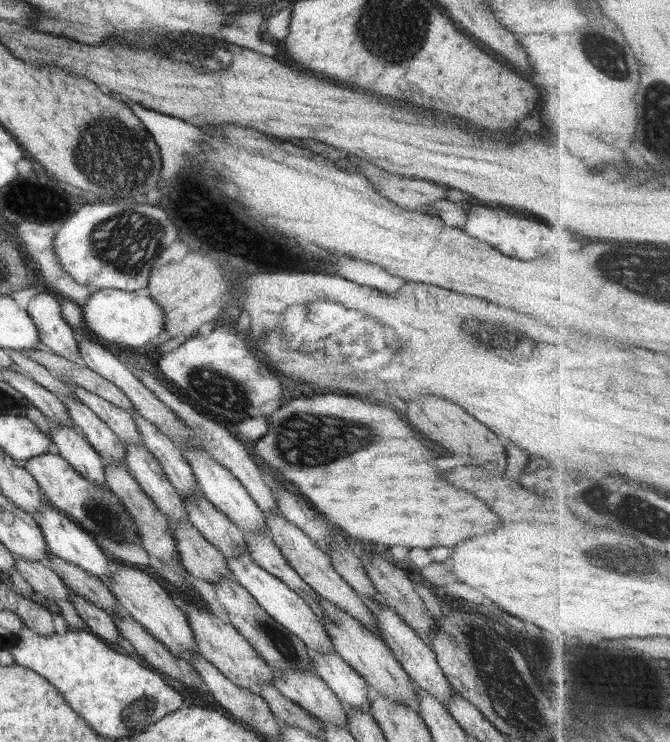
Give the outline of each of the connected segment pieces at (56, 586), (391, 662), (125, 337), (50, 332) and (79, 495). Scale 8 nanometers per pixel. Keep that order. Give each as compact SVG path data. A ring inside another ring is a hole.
M17 557L15 570L26 580L38 596L51 600L53 608L56 609L58 599L70 602L71 591L64 585L64 582L55 574L51 568L46 567L43 561L26 560Z
M318 595L318 598L320 598L320 604L322 604L322 610L326 612L323 624L326 628L326 634L334 644L334 651L364 678L371 691L376 691L380 695L408 707L418 708L417 686L398 663L398 660L393 656L393 652L381 637L366 629L364 624L348 614L348 611L344 611L338 605L334 605L334 603L320 597L320 595Z
M95 290L81 308L88 329L96 334L98 340L104 340L110 345L122 344L124 348L140 348L164 332L164 311L146 290L144 294L141 291Z
M38 292L37 295L29 300L27 311L30 313L30 317L32 317L33 322L36 324L38 337L40 337L41 342L46 344L48 348L54 350L54 354L70 361L74 361L81 367L85 366L85 362L81 358L79 352L78 342L74 339L73 327L62 317L60 302L53 293Z
M46 453L26 460L26 469L39 484L45 501L78 523L92 537L111 538L117 543L140 543L137 525L120 498L104 485L92 483L74 470L59 454Z

